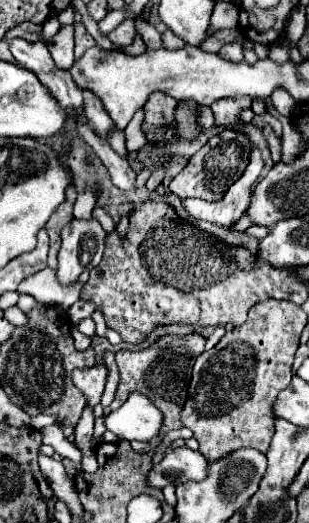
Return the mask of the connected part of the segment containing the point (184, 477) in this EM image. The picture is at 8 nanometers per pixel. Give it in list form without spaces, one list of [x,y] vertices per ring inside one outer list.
[[[187,447],[173,449],[149,472],[147,484],[163,489],[169,483],[179,485],[185,481],[201,481],[207,477],[207,463],[209,461],[199,451],[191,451]]]

